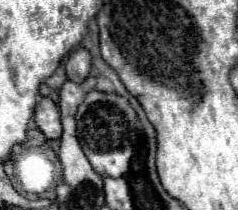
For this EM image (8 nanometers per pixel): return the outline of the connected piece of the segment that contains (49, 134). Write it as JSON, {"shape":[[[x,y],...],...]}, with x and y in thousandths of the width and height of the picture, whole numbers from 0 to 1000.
{"shape":[[[168,462],[151,500],[151,595],[193,643],[193,662],[252,662],[261,652],[261,567],[235,490],[210,462]]]}

